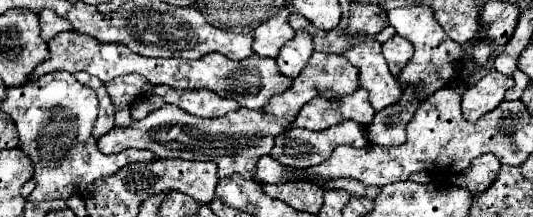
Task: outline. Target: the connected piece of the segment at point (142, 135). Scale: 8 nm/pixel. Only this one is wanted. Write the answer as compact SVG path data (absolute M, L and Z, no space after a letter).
M314 52L310 56L308 66L304 66L304 70L294 80L292 90L274 96L266 104L264 112L240 108L222 118L200 118L188 114L186 110L180 110L178 106L168 104L150 112L142 120L132 120L128 128L114 126L110 134L98 138L98 150L104 154L116 154L128 148L146 148L152 150L158 158L212 160L218 164L220 178L226 178L230 174L242 174L244 178L252 178L258 158L270 154L274 146L274 138L290 126L292 118L296 118L298 110L308 100L312 100L318 94L330 100L338 100L342 96L352 94L352 90L356 88L358 88L358 68L354 68L344 56Z

